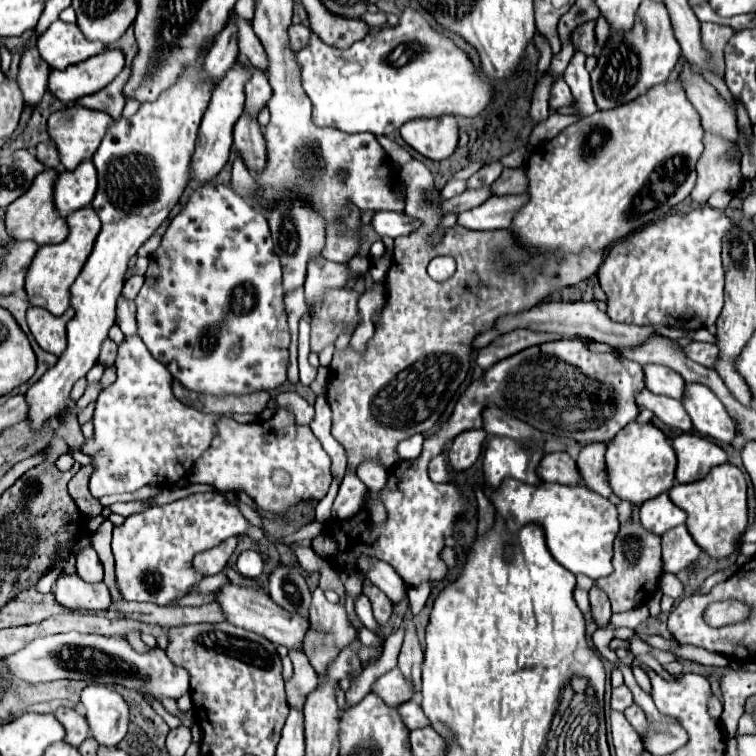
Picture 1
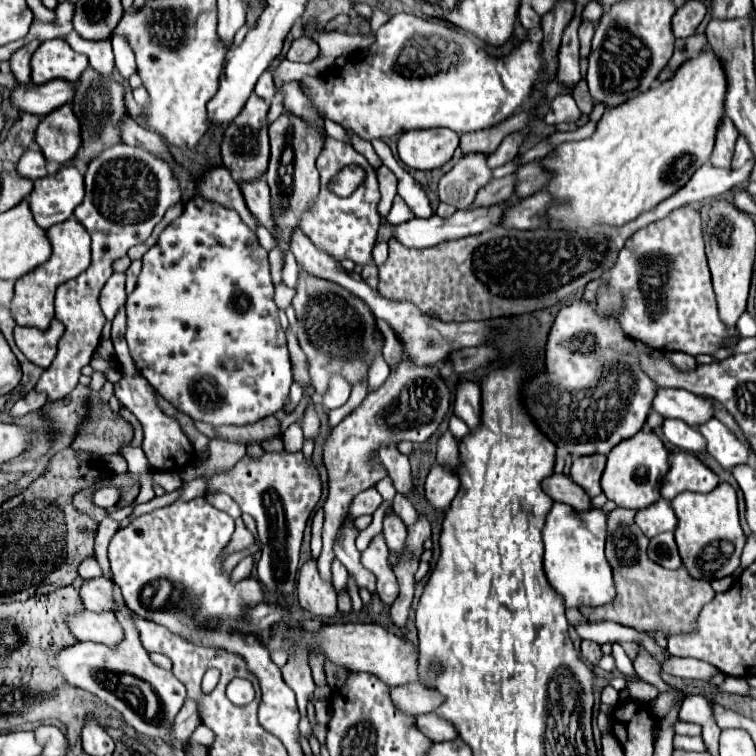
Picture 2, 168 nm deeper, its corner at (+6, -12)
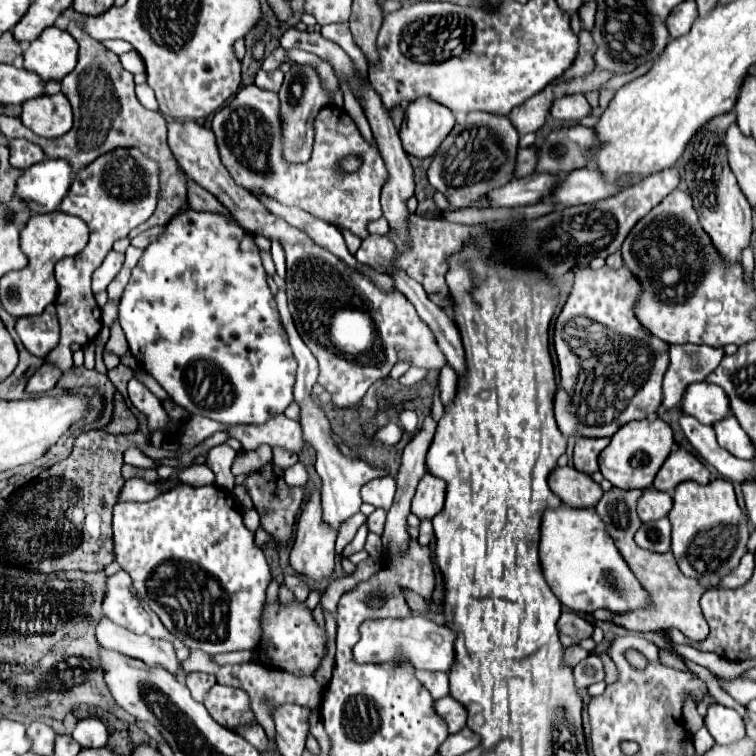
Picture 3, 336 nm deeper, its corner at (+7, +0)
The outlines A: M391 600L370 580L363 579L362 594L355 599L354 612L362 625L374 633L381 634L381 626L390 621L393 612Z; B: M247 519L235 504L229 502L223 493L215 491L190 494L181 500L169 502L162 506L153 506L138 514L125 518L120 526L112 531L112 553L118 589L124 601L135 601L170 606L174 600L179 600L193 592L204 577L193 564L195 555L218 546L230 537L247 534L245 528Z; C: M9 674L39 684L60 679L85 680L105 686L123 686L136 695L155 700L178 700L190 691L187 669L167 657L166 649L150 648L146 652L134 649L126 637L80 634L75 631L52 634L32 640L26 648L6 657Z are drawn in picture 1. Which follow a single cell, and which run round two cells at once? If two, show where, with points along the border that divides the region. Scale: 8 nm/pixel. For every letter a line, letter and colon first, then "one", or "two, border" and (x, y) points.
A: two, border (362, 594), (370, 601), (372, 616), (380, 626)
B: one
C: one

